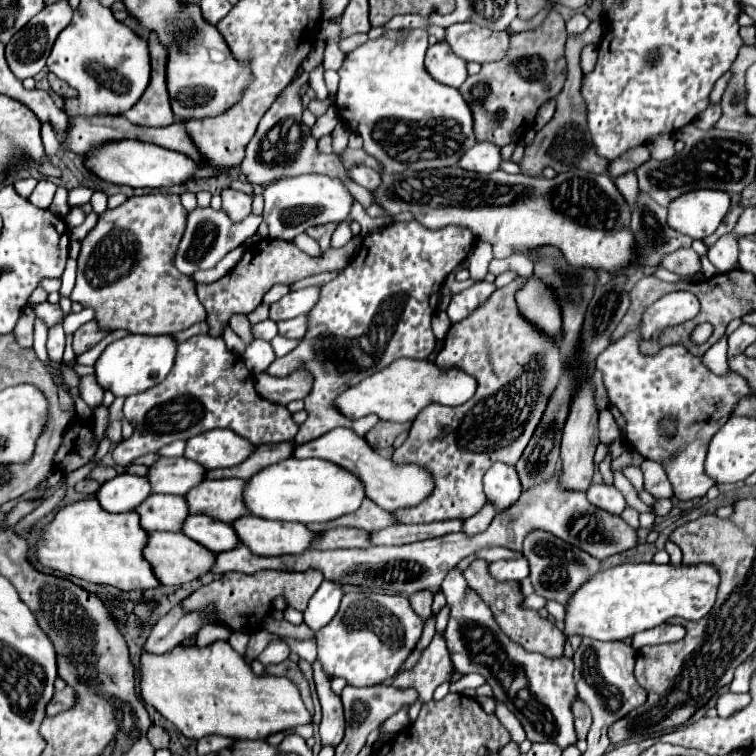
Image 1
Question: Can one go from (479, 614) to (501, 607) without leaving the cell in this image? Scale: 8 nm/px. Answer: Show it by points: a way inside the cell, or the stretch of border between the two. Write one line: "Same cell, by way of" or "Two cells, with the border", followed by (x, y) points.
Two cells, with the border (463, 573), (468, 585), (482, 596), (485, 604), (491, 609), (499, 628), (513, 642), (520, 644), (526, 651), (541, 653), (549, 658), (563, 656)

